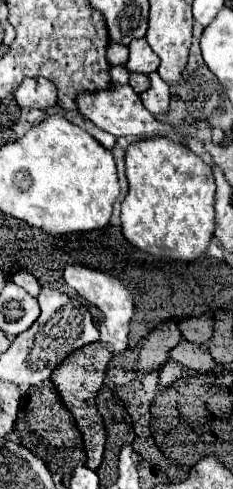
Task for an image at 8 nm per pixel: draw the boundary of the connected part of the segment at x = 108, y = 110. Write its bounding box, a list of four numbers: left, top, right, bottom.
[76,85,180,137]

